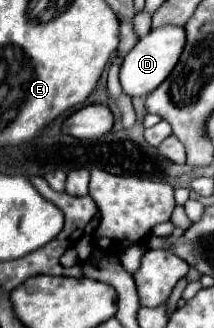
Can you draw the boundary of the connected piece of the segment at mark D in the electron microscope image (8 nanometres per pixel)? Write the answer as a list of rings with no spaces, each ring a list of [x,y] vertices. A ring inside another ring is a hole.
[[[159,27],[153,29],[151,33],[147,33],[127,55],[125,61],[121,65],[121,87],[123,93],[129,97],[143,97],[149,95],[151,91],[155,91],[155,87],[159,87],[159,83],[163,83],[163,79],[171,73],[171,69],[175,67],[181,51],[183,51],[183,43],[185,43],[185,31],[183,27]]]

